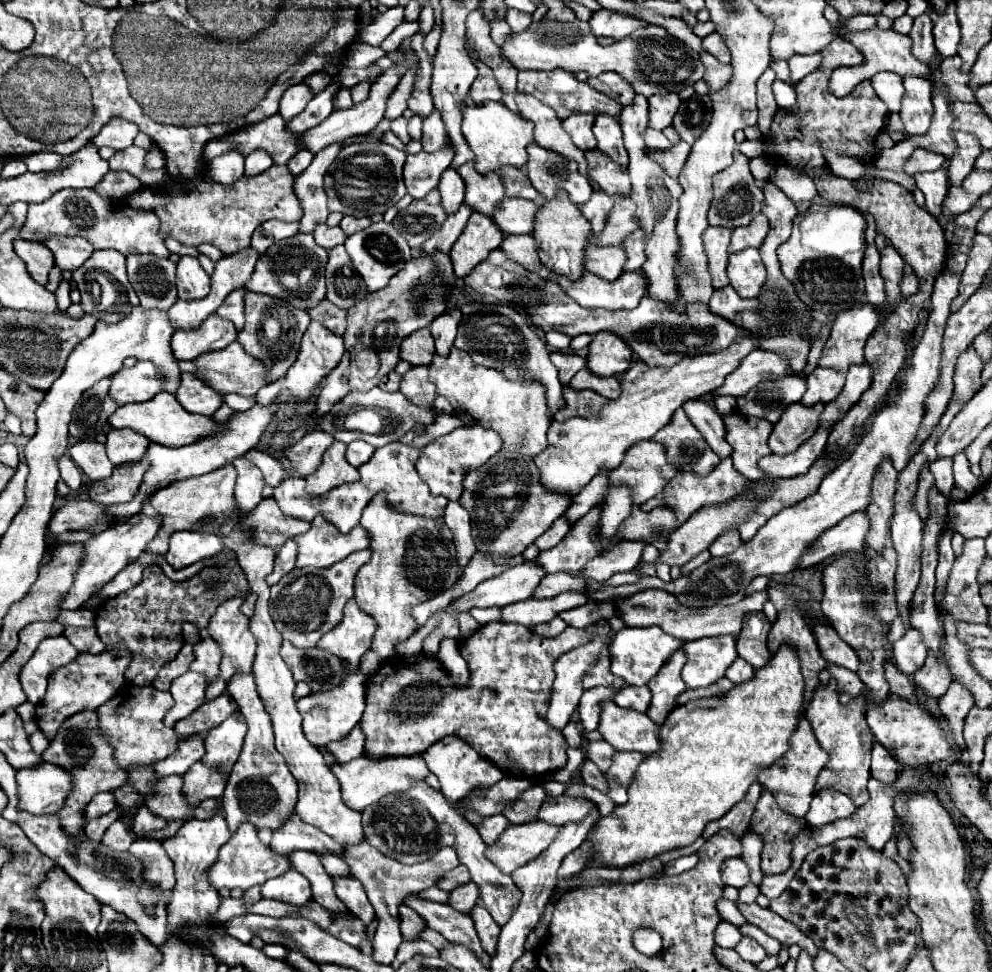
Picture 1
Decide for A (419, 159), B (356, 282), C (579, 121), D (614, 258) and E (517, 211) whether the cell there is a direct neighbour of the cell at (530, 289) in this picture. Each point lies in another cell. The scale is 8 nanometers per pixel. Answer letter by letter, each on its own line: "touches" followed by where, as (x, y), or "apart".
A: apart
B: apart
C: apart
D: apart
E: apart

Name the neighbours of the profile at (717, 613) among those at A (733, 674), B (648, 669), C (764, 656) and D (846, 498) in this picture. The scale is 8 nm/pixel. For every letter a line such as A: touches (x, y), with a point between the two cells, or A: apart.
A: apart
B: touches (659, 628)
C: touches (743, 620)
D: touches (707, 605)

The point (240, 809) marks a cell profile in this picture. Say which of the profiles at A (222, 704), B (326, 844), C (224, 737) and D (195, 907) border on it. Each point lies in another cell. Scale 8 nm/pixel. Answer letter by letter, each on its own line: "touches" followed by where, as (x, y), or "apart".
A: touches (233, 700)
B: touches (284, 821)
C: touches (243, 741)
D: touches (225, 820)

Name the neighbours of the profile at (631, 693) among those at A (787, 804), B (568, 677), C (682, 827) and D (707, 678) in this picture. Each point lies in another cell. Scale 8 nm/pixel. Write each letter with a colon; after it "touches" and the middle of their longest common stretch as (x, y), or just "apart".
A: apart
B: apart
C: touches (627, 708)
D: apart

